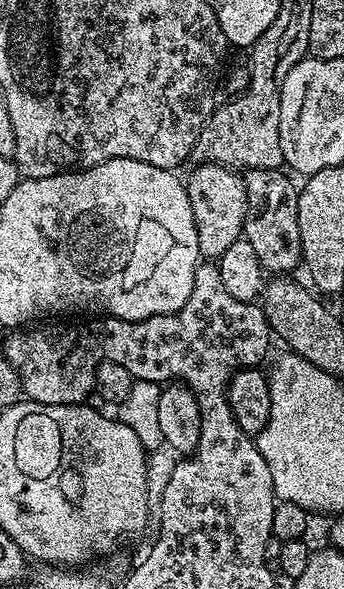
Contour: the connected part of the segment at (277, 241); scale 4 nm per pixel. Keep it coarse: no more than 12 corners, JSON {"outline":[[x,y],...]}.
{"outline":[[246,172],[243,235],[267,273],[302,255],[296,184]]}

